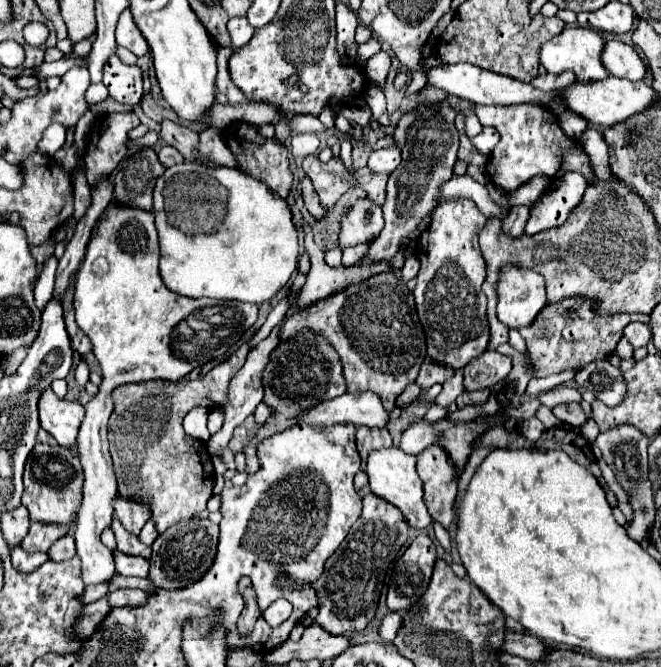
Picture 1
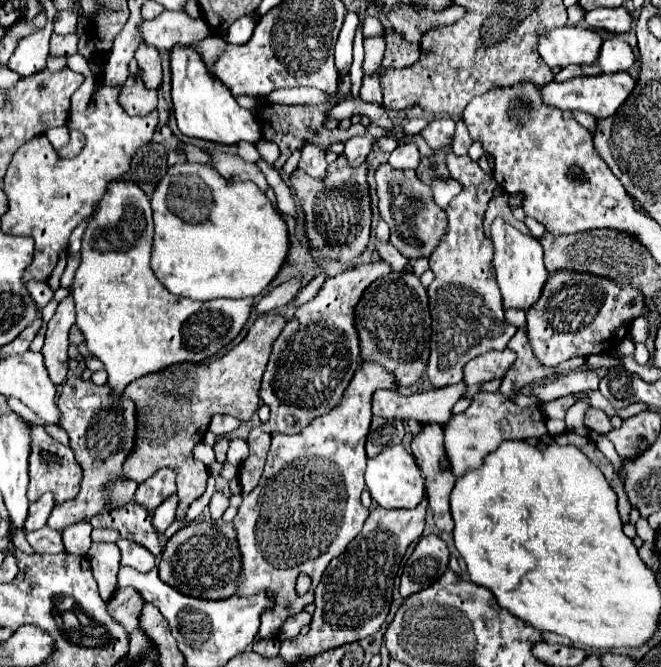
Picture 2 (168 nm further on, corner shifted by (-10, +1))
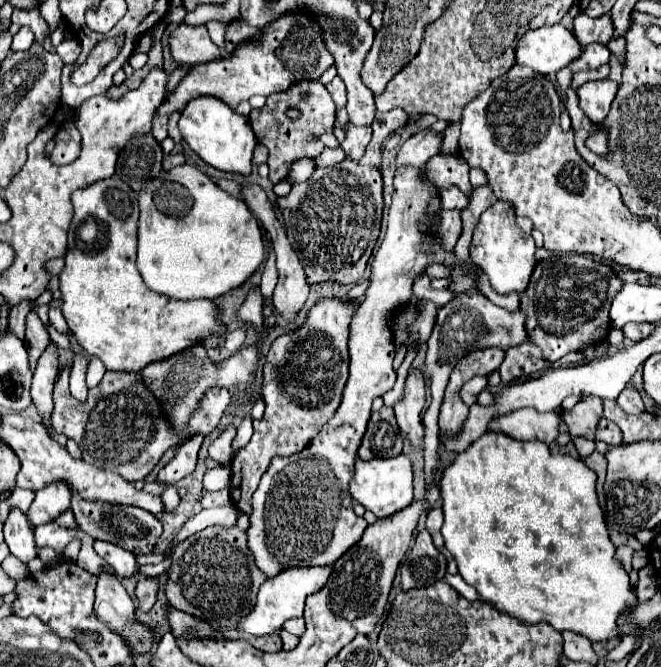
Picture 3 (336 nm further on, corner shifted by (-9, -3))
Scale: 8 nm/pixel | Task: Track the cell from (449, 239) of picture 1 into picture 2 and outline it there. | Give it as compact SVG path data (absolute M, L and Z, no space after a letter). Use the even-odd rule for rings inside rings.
M450 151L446 161L450 175L460 181L464 189L446 207L448 233L430 257L430 269L436 279L428 287L432 337L426 375L434 387L460 383L462 367L470 359L492 349L502 351L516 333L516 327L504 317L502 297L496 279L492 277L492 243L486 239L482 227L484 211L498 187L496 179L484 173L468 155L458 157Z

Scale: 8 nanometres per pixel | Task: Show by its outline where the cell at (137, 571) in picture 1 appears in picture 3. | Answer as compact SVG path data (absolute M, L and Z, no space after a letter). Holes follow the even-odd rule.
M95 541L95 551L99 557L103 557L117 573L121 579L131 579L139 575L139 563L137 557L127 553L127 549L119 549L119 545L111 545L109 541Z

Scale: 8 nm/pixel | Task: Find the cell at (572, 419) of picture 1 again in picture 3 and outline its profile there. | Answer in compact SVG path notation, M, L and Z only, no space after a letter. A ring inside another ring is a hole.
M601 417L599 423L597 423L595 439L597 439L597 441L605 441L605 443L611 445L611 447L615 447L615 445L619 445L619 443L623 441L621 429L619 429L613 421L609 421L609 419L605 419L605 417Z

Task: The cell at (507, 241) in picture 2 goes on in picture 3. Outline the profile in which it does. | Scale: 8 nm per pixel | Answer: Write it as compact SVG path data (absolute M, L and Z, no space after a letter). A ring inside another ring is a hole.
M495 201L479 219L473 231L471 243L471 257L473 261L485 271L493 289L501 295L507 293L523 293L531 281L531 273L535 269L535 241L531 235L525 235L515 223L515 211L511 203Z

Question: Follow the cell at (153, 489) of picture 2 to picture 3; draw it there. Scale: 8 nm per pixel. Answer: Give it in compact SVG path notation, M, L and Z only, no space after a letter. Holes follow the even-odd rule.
M193 435L189 441L185 441L179 447L177 455L159 471L155 481L159 485L175 485L177 481L181 481L187 475L191 475L191 471L197 465L197 455L199 455L203 439L205 439L205 435Z

